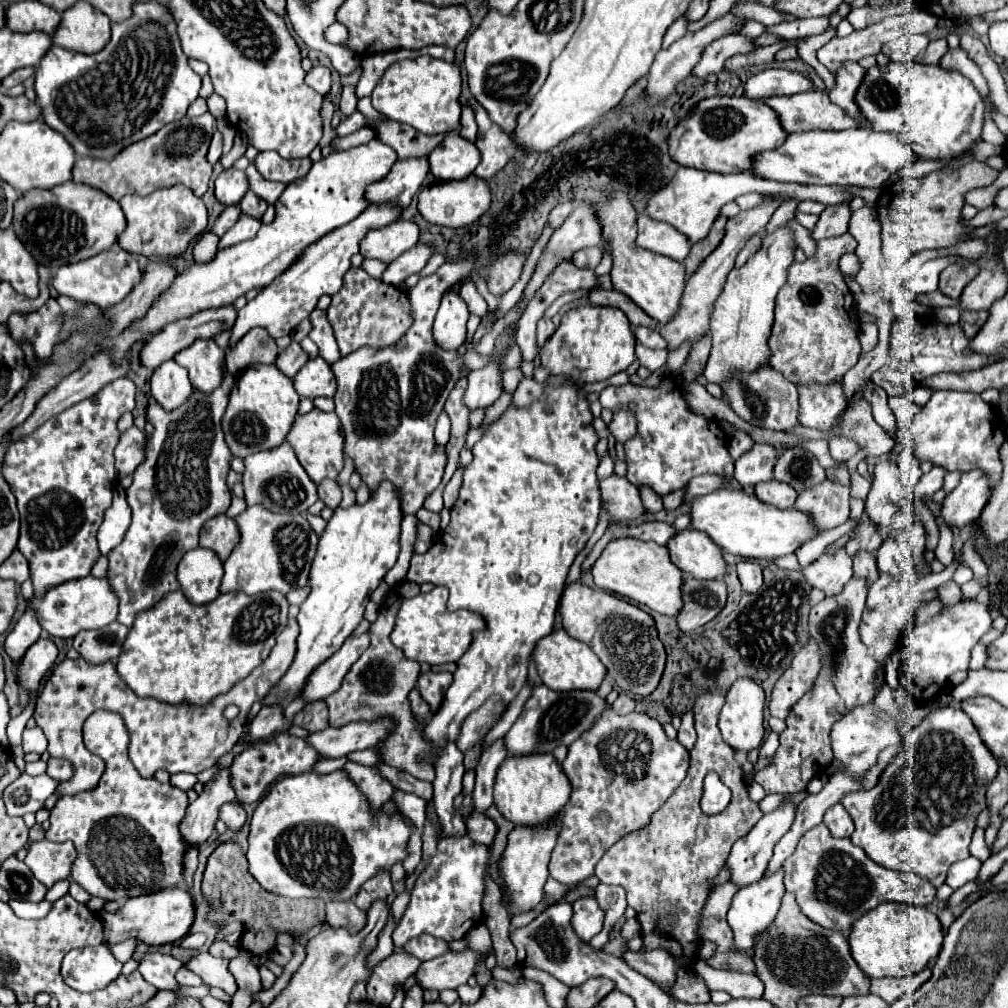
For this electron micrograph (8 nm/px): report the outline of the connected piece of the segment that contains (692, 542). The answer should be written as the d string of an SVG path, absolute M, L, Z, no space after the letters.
M681 530L667 544L673 564L697 580L719 580L727 572L721 548L699 530Z

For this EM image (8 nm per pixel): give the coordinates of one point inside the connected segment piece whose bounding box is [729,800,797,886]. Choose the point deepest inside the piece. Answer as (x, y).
(749, 857)

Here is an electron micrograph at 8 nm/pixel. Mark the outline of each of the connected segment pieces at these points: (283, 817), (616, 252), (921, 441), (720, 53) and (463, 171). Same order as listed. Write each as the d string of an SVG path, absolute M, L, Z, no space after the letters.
M343 770L331 774L305 772L301 776L285 776L275 782L257 804L249 820L249 850L247 862L253 878L277 896L287 898L323 898L323 900L351 900L363 882L377 874L379 868L391 868L407 856L409 826L401 814L371 816L365 796L345 776Z
M615 192L613 196L609 196L605 204L597 204L597 210L603 222L603 238L611 242L613 250L613 288L629 296L639 308L643 308L647 316L657 320L659 326L667 324L679 312L681 296L685 290L685 266L677 260L659 256L655 252L645 252L635 244L637 214L623 192Z
M953 390L933 392L927 406L915 414L905 436L913 440L913 450L919 462L927 460L933 466L943 466L947 472L969 472L981 468L989 476L991 486L997 486L1001 480L1003 464L999 460L999 444L1005 438L1003 422L995 408L985 404L979 394Z
M731 34L725 38L717 38L713 40L713 44L705 46L705 52L701 54L701 60L697 62L697 66L693 68L693 76L695 78L707 78L709 74L717 74L721 72L721 68L725 66L725 62L735 56L735 54L745 54L745 52L753 52L753 40L739 36L739 34Z
M449 134L431 154L429 166L437 180L463 180L481 162L481 152L473 142L459 134Z

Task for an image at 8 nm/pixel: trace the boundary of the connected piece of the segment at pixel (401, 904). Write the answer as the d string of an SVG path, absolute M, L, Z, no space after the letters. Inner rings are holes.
M404 891L401 894L399 894L395 898L394 902L392 903L391 910L392 910L392 914L393 914L393 917L395 919L396 925L401 920L401 918L404 914L404 911L407 908L409 900L410 900L410 893L407 891Z

